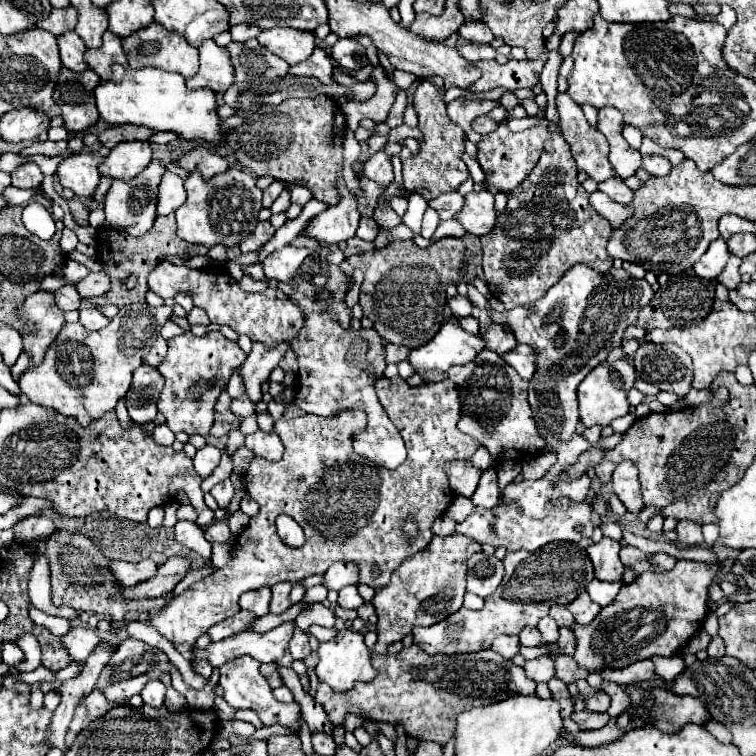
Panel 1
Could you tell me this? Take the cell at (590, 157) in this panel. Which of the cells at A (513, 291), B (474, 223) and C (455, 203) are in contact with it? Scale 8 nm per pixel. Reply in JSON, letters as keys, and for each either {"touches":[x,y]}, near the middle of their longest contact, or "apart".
{"A":{"touches":[569,148]},"B":"apart","C":"apart"}

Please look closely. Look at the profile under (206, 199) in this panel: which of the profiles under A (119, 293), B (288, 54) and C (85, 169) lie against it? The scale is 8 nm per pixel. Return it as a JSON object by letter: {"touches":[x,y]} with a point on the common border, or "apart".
{"A":{"touches":[179,236]},"B":"apart","C":"apart"}

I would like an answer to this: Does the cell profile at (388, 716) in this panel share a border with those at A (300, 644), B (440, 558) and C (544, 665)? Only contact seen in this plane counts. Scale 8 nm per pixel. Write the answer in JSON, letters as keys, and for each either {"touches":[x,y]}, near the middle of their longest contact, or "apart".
{"A":"apart","B":{"touches":[379,652]},"C":{"touches":[527,675]}}

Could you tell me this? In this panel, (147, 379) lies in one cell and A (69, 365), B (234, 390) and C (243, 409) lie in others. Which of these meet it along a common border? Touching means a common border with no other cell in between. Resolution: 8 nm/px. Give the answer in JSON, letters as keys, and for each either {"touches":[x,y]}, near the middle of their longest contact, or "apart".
{"A":{"touches":[131,378]},"B":"apart","C":"apart"}

